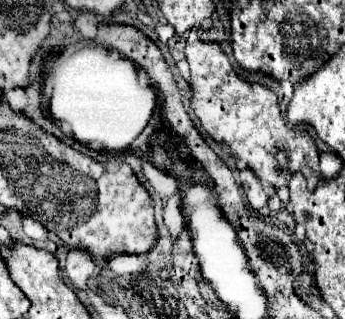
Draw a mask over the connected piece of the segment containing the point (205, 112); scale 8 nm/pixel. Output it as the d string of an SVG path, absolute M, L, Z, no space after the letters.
M194 31L188 35L186 59L192 73L192 109L196 117L200 117L208 135L218 143L226 143L260 181L282 187L286 185L286 173L302 171L308 179L308 189L312 191L322 175L318 165L318 147L306 131L298 131L284 121L276 93L266 85L250 85L242 79L236 69L232 69L222 47L214 41L198 39Z

